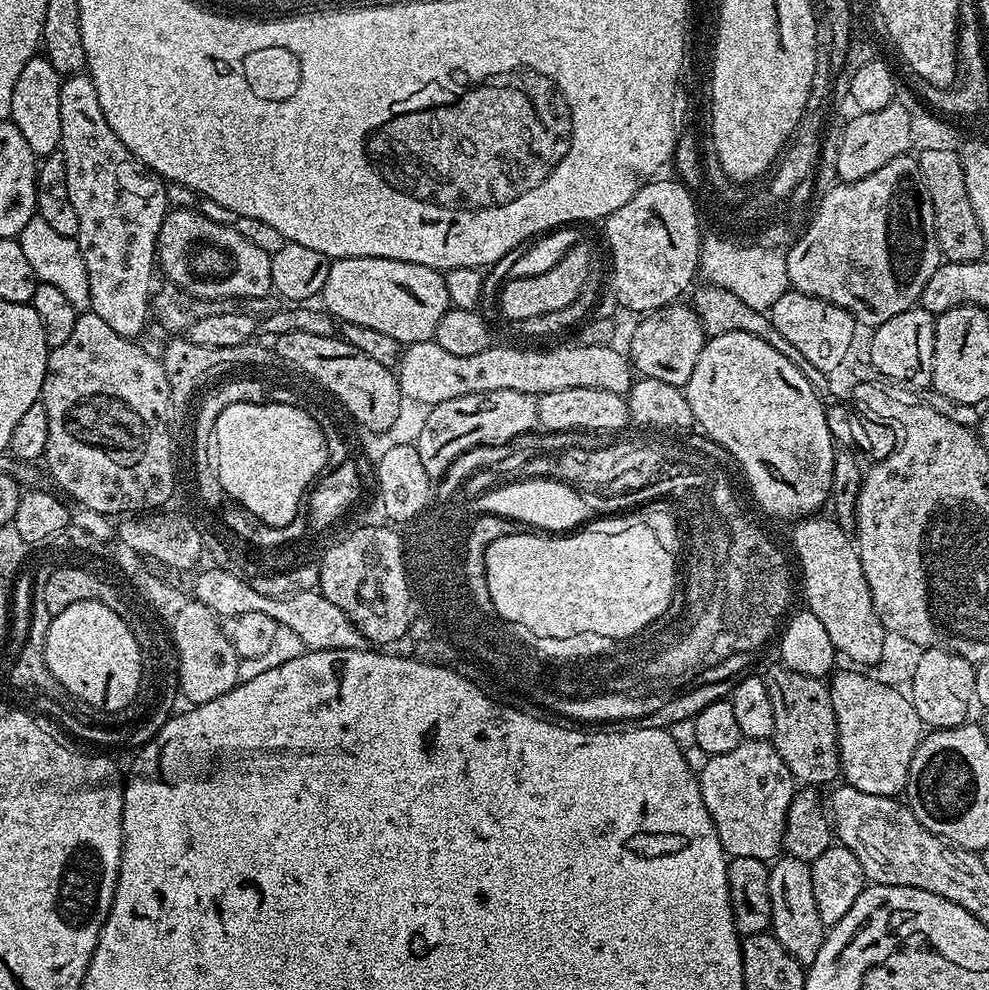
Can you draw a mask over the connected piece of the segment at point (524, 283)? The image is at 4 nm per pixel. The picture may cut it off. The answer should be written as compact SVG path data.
M587 242L576 244L567 250L550 270L533 277L509 279L498 292L498 312L506 319L519 322L526 318L538 318L538 314L550 314L554 310L562 310L582 294L582 286L586 286L586 278L593 275L592 248Z

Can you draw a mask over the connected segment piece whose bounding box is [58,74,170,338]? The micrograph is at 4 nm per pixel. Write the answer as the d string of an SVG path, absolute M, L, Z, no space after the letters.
M77 74L67 77L61 83L60 97L58 98L60 112L62 114L62 138L58 149L59 155L64 157L66 162L66 190L70 190L70 202L74 202L74 210L78 210L78 234L74 237L77 246L82 250L82 258L86 262L86 274L90 278L90 310L106 322L106 326L111 326L115 332L129 338L140 338L147 326L150 324L150 301L154 296L152 288L152 271L155 273L158 268L158 257L156 254L156 239L162 230L164 217L170 211L170 201L168 198L168 184L163 176L156 175L155 172L144 167L132 151L124 145L122 138L110 130L110 122L106 122L106 114L102 114L102 102L98 102L98 90L94 86L92 77L87 74Z

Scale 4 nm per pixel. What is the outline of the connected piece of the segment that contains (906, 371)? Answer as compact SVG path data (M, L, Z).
M919 306L894 314L890 322L882 322L871 329L872 341L868 344L868 360L888 380L896 384L913 384L927 389L934 370L934 334L936 316Z

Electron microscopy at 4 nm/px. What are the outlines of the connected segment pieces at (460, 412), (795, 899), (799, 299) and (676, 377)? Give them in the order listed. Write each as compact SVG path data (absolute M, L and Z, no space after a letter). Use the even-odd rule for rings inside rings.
M490 390L486 394L462 394L462 398L450 398L450 402L438 402L427 409L424 416L424 425L420 433L414 437L418 450L418 458L422 458L422 467L434 482L446 474L446 470L458 459L462 453L472 448L483 448L493 444L508 444L516 442L519 436L527 434L531 428L538 425L537 397L522 394L518 390Z
M784 854L769 867L770 910L772 911L771 933L786 946L793 958L805 966L818 958L826 935L826 925L818 918L818 902L814 902L814 878L812 865L807 860L799 860Z
M789 290L774 302L770 317L782 337L786 338L803 357L818 370L832 374L836 367L848 356L852 348L852 339L856 336L856 319L842 306L834 306L822 298Z
M677 302L647 313L641 320L644 321L635 325L628 352L633 369L640 376L658 378L658 382L670 382L675 388L683 389L690 374L694 374L698 354L702 354L706 343L706 333L695 309Z

